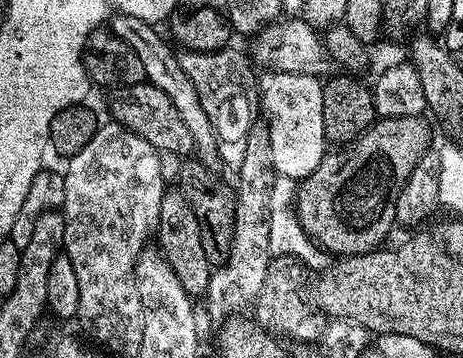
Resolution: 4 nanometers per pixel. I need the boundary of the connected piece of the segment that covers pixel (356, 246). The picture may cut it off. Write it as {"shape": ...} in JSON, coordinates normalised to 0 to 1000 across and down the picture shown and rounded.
{"shape":[[[819,327],[808,346],[786,360],[773,383],[756,402],[743,402],[739,411],[717,413],[700,427],[693,455],[685,455],[685,478],[676,478],[665,494],[654,497],[644,508],[644,550],[639,556],[639,581],[644,587],[646,612],[652,634],[672,662],[672,670],[685,682],[691,696],[715,712],[730,712],[734,721],[769,718],[782,707],[808,707],[812,696],[829,682],[827,673],[836,662],[836,648],[842,645],[844,628],[855,626],[853,612],[853,570],[857,567],[857,545],[862,528],[883,500],[883,489],[892,478],[892,466],[901,466],[901,444],[909,444],[916,427],[924,425],[931,394],[931,360],[920,349],[920,335],[914,327],[868,327],[866,332],[840,332],[838,327]]]}

